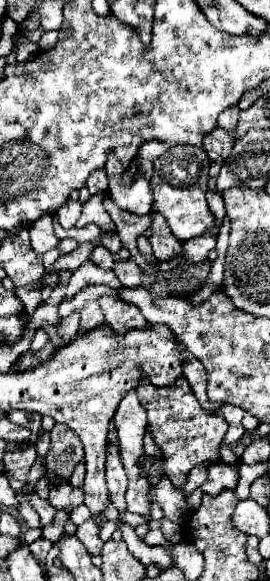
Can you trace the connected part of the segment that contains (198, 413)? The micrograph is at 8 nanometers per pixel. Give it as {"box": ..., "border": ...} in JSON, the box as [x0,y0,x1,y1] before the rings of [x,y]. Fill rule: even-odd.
{"box":[137,378,227,488],"border":[[[179,378],[173,386],[151,386],[149,380],[141,380],[137,386],[139,402],[147,410],[151,436],[157,448],[163,452],[165,458],[165,476],[173,482],[175,488],[185,484],[187,474],[191,468],[205,464],[205,462],[219,462],[219,448],[227,432],[227,422],[223,416],[209,414],[197,402],[187,378]]]}

